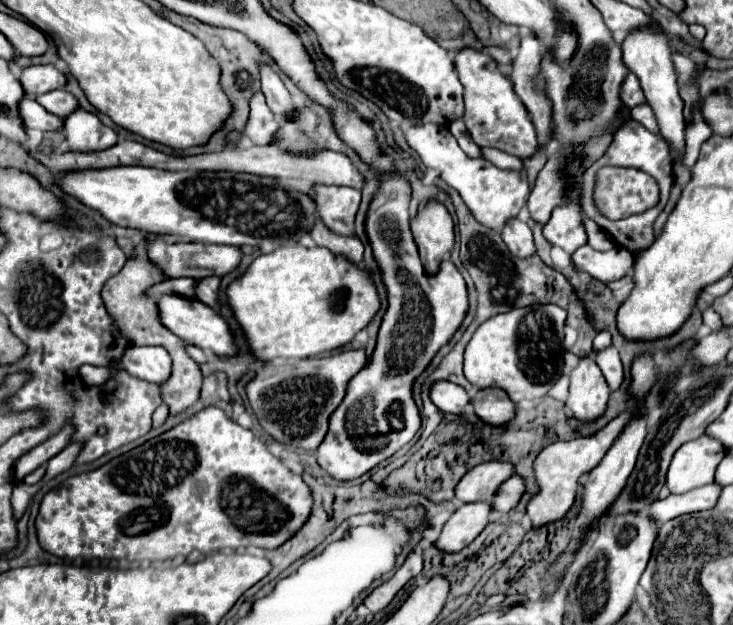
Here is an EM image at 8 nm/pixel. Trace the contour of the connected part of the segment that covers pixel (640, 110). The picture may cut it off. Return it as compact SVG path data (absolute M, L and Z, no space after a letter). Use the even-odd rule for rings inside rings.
M647 104L635 106L635 108L631 110L631 118L633 118L633 120L637 120L637 122L641 122L641 124L643 124L643 126L648 130L651 130L651 132L659 134L659 128L654 112L652 108L647 106Z

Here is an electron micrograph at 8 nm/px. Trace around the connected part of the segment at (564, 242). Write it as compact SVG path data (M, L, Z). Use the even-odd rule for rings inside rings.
M579 186L573 190L569 204L553 210L549 222L543 226L543 236L549 244L563 248L567 254L573 254L579 246L587 244L587 234L581 224Z

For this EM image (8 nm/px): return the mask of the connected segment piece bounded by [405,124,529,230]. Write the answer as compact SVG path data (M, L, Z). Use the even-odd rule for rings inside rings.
M425 124L423 128L413 126L405 132L405 136L407 136L409 146L421 156L423 164L427 168L437 168L441 172L441 178L459 192L459 196L467 204L469 212L485 228L501 230L503 224L507 224L507 220L515 218L521 212L521 208L525 206L525 200L529 196L527 180L523 180L523 176L517 172L499 170L493 164L487 164L485 160L467 158L465 152L459 148L457 140L451 136L449 128L437 126L437 124Z

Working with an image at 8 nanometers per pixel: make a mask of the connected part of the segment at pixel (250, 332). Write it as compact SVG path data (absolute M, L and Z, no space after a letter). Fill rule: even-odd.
M281 246L271 254L261 254L239 278L227 286L225 294L227 304L243 330L249 352L261 362L301 360L347 346L379 310L379 296L367 270L351 264L343 256L331 254L327 248Z

